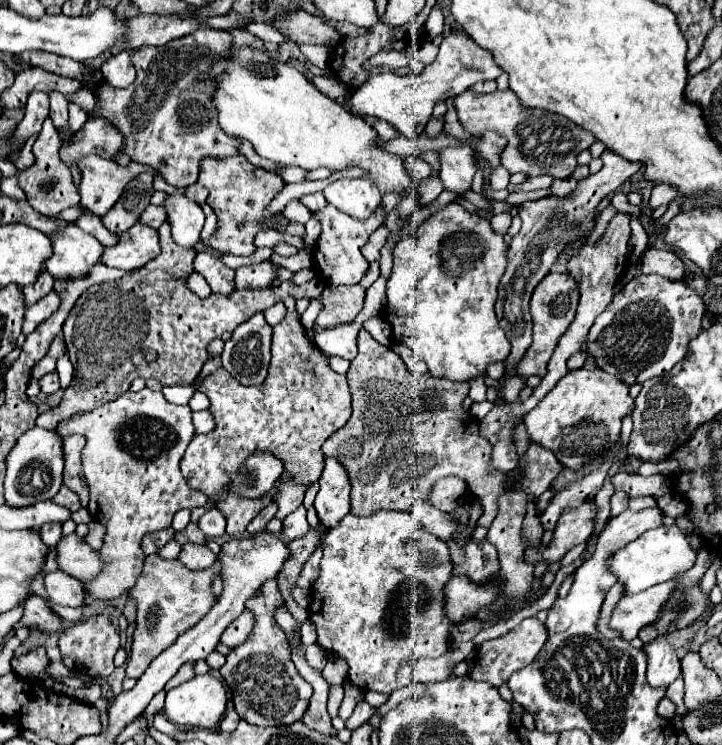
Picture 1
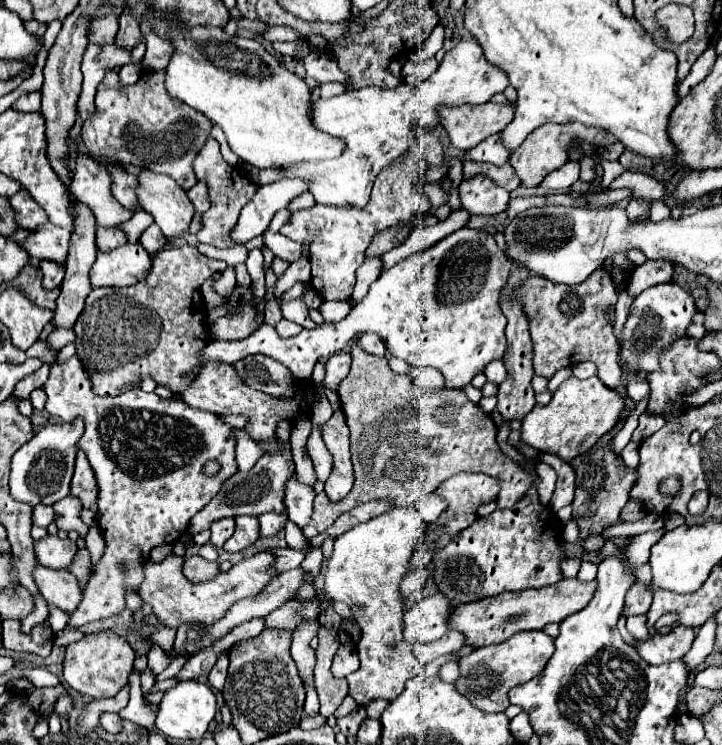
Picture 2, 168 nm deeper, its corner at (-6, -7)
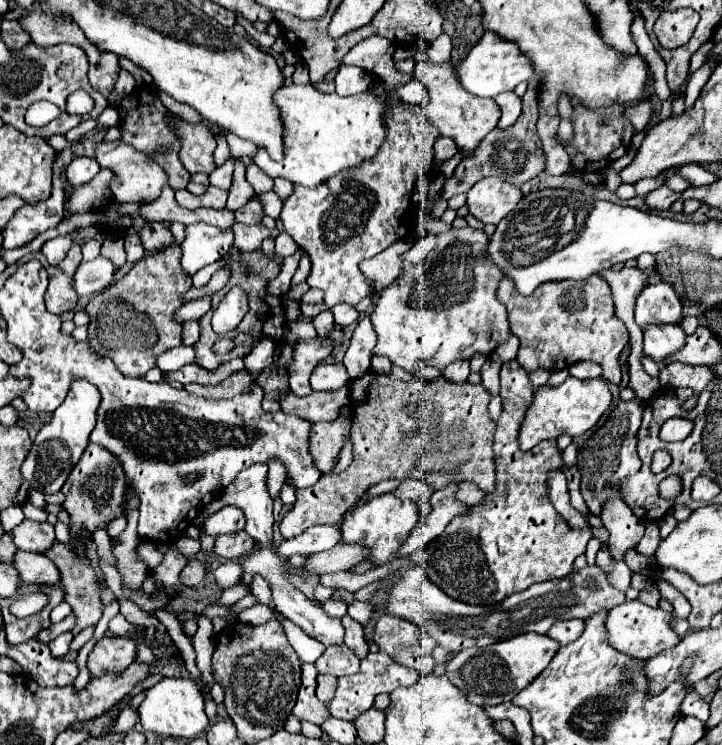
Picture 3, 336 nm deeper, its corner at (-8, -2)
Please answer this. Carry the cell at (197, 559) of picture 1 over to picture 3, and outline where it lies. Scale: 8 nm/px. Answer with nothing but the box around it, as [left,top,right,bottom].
[180,559,206,587]

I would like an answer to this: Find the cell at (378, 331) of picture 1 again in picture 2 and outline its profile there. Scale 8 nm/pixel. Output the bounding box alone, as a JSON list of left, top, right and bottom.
[360,332,386,356]

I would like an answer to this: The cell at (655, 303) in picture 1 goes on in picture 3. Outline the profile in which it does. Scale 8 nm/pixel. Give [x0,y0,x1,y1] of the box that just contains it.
[636,281,682,323]

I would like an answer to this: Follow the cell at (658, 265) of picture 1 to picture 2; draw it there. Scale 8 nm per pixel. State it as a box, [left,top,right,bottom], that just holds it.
[628,260,674,296]

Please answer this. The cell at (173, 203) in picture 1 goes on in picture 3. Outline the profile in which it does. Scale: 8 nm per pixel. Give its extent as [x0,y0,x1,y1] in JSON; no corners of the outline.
[94,139,168,203]

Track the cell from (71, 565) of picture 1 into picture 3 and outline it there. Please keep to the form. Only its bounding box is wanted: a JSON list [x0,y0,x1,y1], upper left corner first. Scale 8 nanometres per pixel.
[10,519,54,553]

